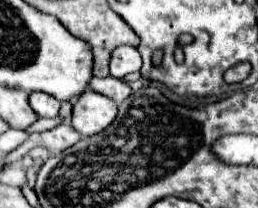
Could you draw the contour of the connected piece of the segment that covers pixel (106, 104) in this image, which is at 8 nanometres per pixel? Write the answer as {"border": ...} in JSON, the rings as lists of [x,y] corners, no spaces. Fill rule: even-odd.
{"border":[[[87,89],[73,105],[71,123],[75,131],[87,137],[101,133],[105,127],[109,127],[115,115],[117,115],[117,105],[109,97],[103,97],[101,93]]]}

